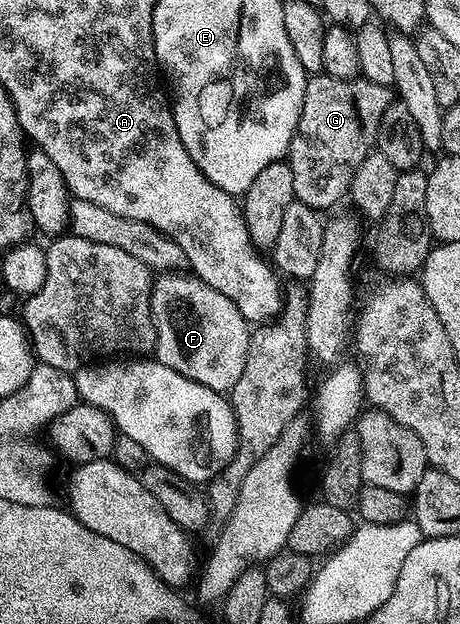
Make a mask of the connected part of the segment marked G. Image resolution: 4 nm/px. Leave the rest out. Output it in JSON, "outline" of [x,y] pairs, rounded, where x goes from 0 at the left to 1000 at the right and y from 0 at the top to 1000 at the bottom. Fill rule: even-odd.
{"outline":[[[704,115],[670,120],[650,199],[624,248],[633,284],[641,287],[639,319],[691,340],[748,319],[780,263],[813,245],[824,192],[857,162],[848,139],[807,135],[807,128],[783,122],[737,128]]]}

